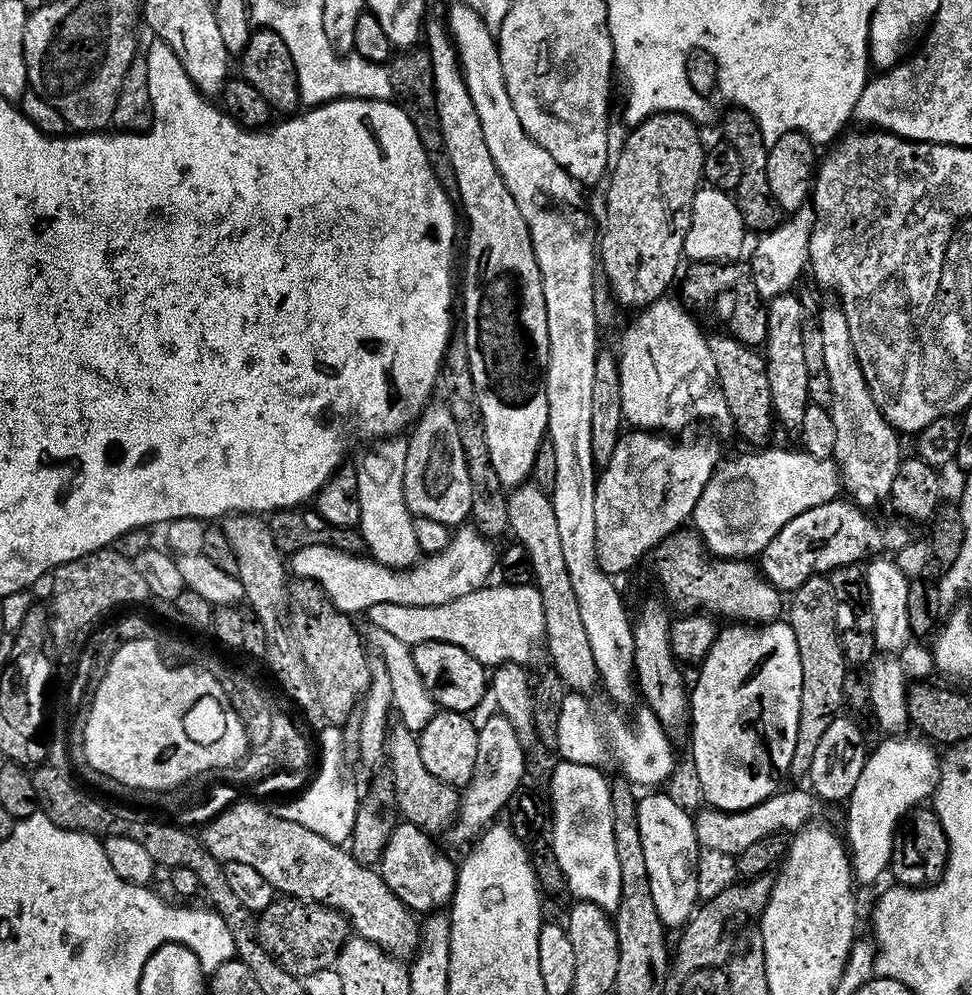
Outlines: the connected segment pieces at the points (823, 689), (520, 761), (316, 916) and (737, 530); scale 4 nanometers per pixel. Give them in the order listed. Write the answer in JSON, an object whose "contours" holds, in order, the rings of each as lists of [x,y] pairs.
{"contours":[[[[815,576],[807,580],[791,597],[790,607],[786,612],[787,623],[794,630],[794,638],[798,638],[798,654],[802,654],[802,710],[798,718],[798,746],[794,746],[794,762],[792,772],[807,777],[814,766],[814,753],[822,743],[826,730],[841,715],[840,708],[845,707],[844,687],[850,671],[848,660],[844,657],[842,643],[842,627],[840,628],[840,611],[842,605],[836,599],[836,591],[828,576]]],[[[493,714],[483,725],[479,725],[478,731],[478,754],[476,755],[476,769],[472,775],[472,781],[468,787],[463,789],[460,796],[460,811],[457,815],[455,824],[450,829],[450,837],[456,844],[471,845],[507,809],[509,802],[514,794],[521,791],[523,780],[526,776],[526,756],[527,749],[524,749],[514,730],[514,726],[501,714]]],[[[276,898],[266,911],[259,913],[260,941],[267,952],[292,976],[307,978],[329,971],[335,965],[341,950],[350,939],[350,921],[342,912],[323,904],[309,904],[307,900]]],[[[756,450],[751,454],[753,456],[740,456],[737,460],[725,459],[717,467],[704,496],[698,498],[698,506],[691,518],[705,549],[722,560],[763,556],[766,546],[778,538],[781,528],[790,526],[794,518],[808,510],[826,506],[842,492],[842,477],[835,459],[820,461],[804,450],[780,452],[775,468],[772,464],[760,464],[764,460],[763,451]]]]}

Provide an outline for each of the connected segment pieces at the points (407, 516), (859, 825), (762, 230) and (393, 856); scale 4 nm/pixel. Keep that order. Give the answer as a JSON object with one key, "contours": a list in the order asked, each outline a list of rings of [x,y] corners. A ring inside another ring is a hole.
{"contours":[[[[389,438],[371,445],[365,452],[368,453],[361,460],[358,460],[358,494],[356,497],[362,502],[362,518],[358,531],[364,536],[371,559],[375,560],[376,563],[385,564],[386,567],[397,570],[415,568],[422,553],[418,546],[418,534],[414,534],[416,520],[412,511],[406,506],[406,498],[404,497],[408,440]]],[[[888,738],[880,749],[873,751],[866,762],[866,770],[862,770],[862,778],[858,778],[858,786],[852,799],[847,801],[848,836],[846,844],[852,857],[852,871],[855,879],[864,884],[872,884],[880,875],[889,871],[892,862],[892,851],[896,834],[900,830],[905,816],[913,808],[919,808],[925,802],[931,801],[936,794],[940,781],[940,761],[937,749],[927,739],[904,740],[908,738]]],[[[732,110],[728,117],[723,117],[724,126],[723,139],[734,150],[738,150],[744,167],[742,186],[738,190],[738,203],[740,213],[744,219],[744,227],[749,233],[767,234],[780,227],[786,219],[786,213],[776,205],[776,199],[768,193],[768,150],[770,145],[764,140],[762,130],[758,122],[743,110]]],[[[407,822],[397,823],[390,842],[378,865],[380,877],[390,886],[390,890],[413,913],[436,914],[447,909],[456,896],[457,865],[452,865],[448,856],[443,856],[436,849],[431,835],[418,826]]]]}

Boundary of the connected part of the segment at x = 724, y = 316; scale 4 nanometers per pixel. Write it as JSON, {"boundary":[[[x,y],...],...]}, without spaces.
{"boundary":[[[696,262],[691,267],[684,280],[683,303],[701,321],[721,324],[727,335],[747,348],[763,349],[768,342],[768,310],[766,301],[758,294],[758,286],[754,286],[751,267],[744,262]]]}

